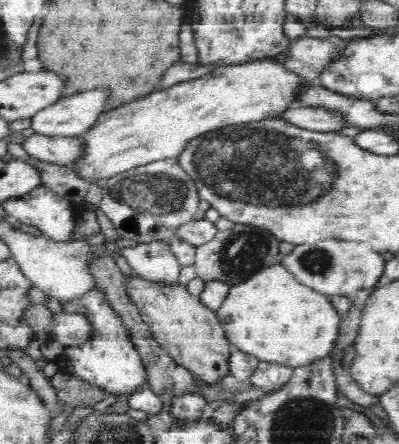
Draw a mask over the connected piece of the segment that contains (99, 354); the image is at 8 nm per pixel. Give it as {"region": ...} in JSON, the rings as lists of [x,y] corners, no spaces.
{"region":[[[98,289],[89,294],[75,306],[63,305],[63,312],[85,314],[93,322],[97,335],[89,343],[77,347],[65,347],[63,353],[55,359],[58,371],[95,385],[107,394],[129,397],[145,385],[147,381],[145,366],[142,364],[139,352],[128,338],[126,328],[122,327],[118,315],[111,310],[103,295]]]}

